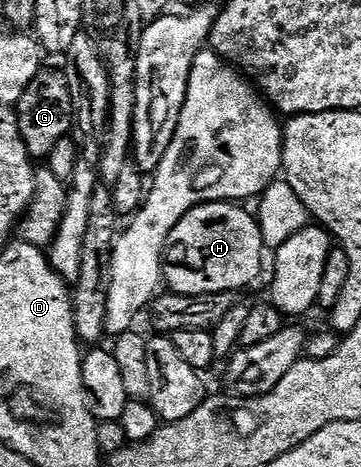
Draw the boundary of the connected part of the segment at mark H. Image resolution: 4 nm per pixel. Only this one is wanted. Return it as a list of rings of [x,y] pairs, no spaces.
[[[234,202],[202,203],[193,208],[188,215],[181,217],[169,233],[167,245],[163,248],[163,279],[172,292],[177,295],[220,295],[222,291],[239,293],[263,271],[263,251],[265,244],[259,228],[259,220],[246,211],[246,206]]]

